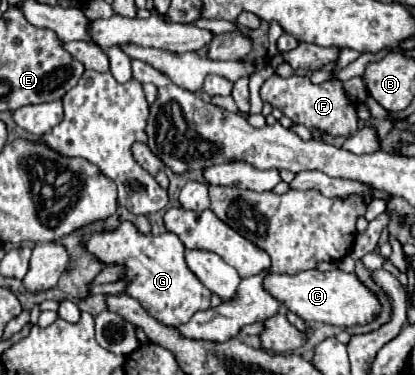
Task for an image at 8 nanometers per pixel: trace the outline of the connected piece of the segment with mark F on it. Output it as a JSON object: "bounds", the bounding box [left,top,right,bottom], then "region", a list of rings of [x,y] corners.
{"bounds":[261,75,357,135],"region":[[[273,75],[261,85],[261,99],[263,103],[269,103],[271,107],[277,107],[285,117],[289,117],[295,123],[301,123],[305,127],[317,127],[323,133],[329,135],[351,135],[357,131],[357,109],[347,99],[343,83],[341,81],[325,81],[319,85],[313,85],[309,77],[279,77]]]}

